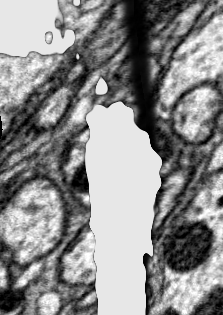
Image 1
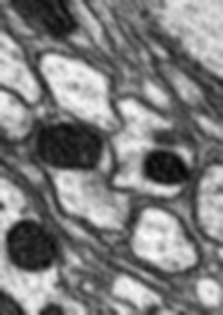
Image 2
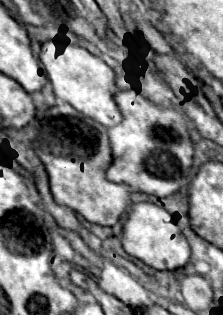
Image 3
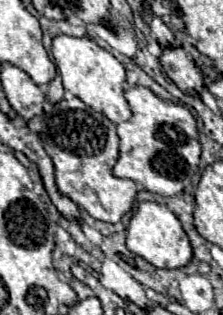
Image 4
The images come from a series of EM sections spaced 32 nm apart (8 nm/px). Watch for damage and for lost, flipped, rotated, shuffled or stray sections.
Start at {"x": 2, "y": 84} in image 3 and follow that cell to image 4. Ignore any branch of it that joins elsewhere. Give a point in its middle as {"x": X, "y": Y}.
{"x": 23, "y": 93}

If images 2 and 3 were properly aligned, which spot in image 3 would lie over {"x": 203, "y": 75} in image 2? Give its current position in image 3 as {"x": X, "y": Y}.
{"x": 204, "y": 74}

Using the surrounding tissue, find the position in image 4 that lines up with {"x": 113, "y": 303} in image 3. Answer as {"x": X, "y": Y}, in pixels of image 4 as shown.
{"x": 112, "y": 299}

